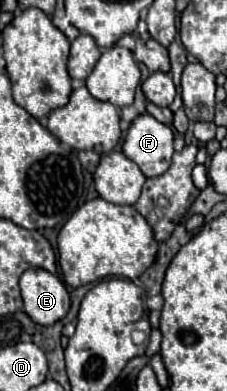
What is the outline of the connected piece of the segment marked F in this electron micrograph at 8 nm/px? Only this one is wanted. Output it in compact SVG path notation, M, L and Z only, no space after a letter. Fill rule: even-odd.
M140 114L128 128L122 152L138 164L144 176L152 178L168 170L174 154L172 140L170 126L160 124L150 114Z

